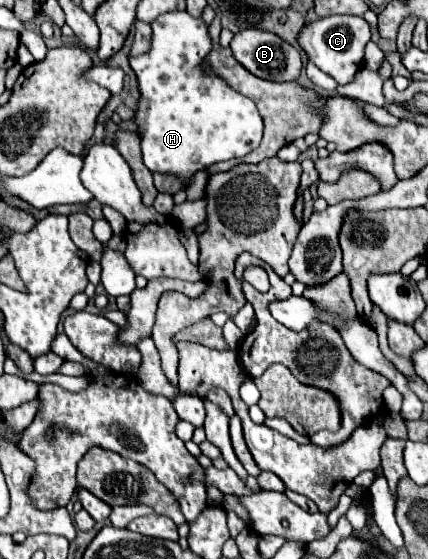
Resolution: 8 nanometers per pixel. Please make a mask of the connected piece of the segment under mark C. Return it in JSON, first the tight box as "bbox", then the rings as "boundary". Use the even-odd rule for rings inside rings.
{"bbox":[298,16,370,86],"boundary":[[[328,16],[312,24],[306,24],[298,36],[300,46],[308,58],[326,74],[330,74],[338,86],[354,82],[358,70],[362,68],[364,46],[370,40],[370,28],[362,16]]]}

